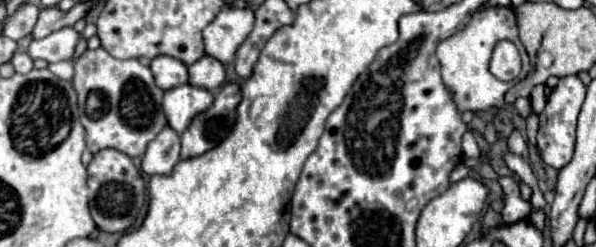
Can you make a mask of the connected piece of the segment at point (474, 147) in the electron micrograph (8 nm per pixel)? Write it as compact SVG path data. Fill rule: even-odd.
M470 130L462 138L462 150L464 150L466 158L478 158L480 156L480 148L478 148L478 144L476 144L476 140L474 140Z

